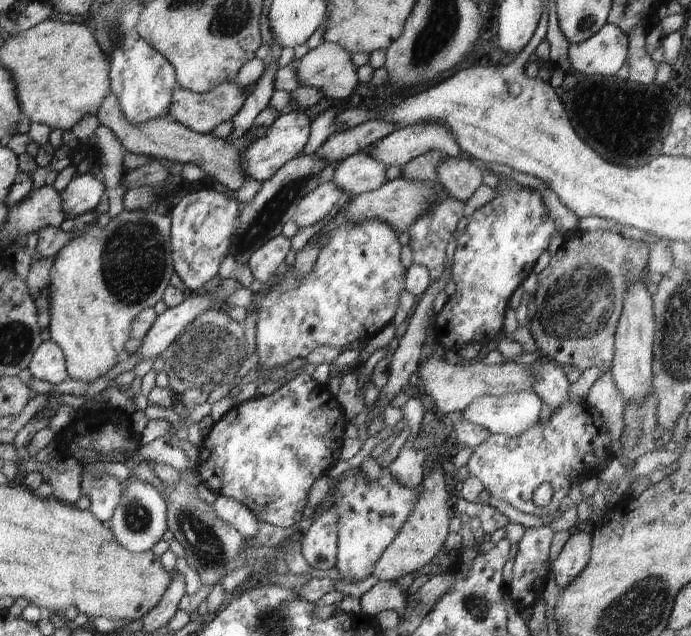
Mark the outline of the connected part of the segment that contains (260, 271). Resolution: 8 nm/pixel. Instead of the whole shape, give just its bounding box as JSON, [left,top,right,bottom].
[248,234,290,282]

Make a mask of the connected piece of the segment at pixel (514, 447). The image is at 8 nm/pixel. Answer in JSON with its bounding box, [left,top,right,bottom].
[467,400,613,516]

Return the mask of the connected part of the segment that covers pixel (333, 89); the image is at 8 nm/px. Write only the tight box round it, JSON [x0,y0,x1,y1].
[296,41,358,99]

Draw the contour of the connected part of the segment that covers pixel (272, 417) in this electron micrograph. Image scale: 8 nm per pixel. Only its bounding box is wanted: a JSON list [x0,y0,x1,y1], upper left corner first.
[195,371,348,528]

